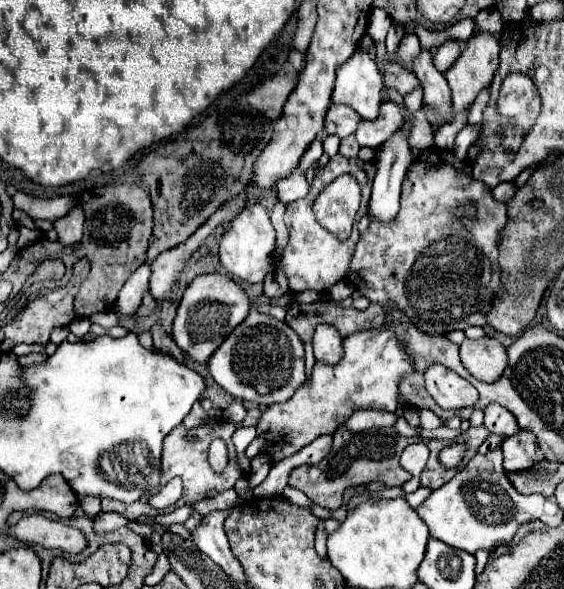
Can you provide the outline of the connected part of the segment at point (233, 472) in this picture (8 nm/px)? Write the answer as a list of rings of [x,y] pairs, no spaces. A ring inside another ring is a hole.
[[[217,423],[215,427],[209,427],[205,429],[205,433],[193,433],[193,429],[187,429],[185,425],[179,425],[175,427],[175,431],[171,431],[167,435],[167,439],[163,441],[163,459],[161,459],[161,471],[163,471],[163,477],[165,479],[173,479],[173,477],[181,477],[183,479],[183,495],[181,495],[181,501],[171,507],[171,509],[165,509],[165,511],[173,511],[177,509],[181,503],[195,503],[195,501],[201,501],[201,499],[207,499],[207,497],[215,497],[217,493],[225,491],[225,489],[231,489],[235,485],[235,481],[243,475],[239,463],[237,463],[237,455],[235,455],[235,447],[231,443],[231,435],[235,431],[235,425],[233,423]],[[187,435],[193,435],[197,441],[195,443],[189,443],[185,441]],[[219,437],[227,443],[229,447],[229,465],[225,467],[223,473],[215,473],[209,463],[207,463],[207,449],[209,449],[209,443]]]

